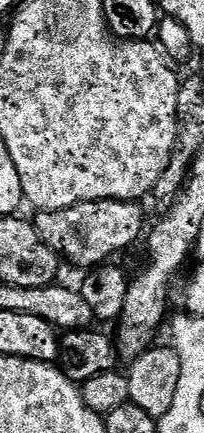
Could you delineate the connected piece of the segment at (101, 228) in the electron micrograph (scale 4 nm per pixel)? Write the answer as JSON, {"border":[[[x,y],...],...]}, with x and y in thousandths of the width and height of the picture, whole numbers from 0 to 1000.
{"border":[[[500,462],[495,467],[407,467],[299,485],[225,485],[181,492],[167,520],[186,545],[319,607],[358,605],[407,619],[466,619],[525,607],[564,587],[627,577],[711,538],[706,485],[681,464]]]}

